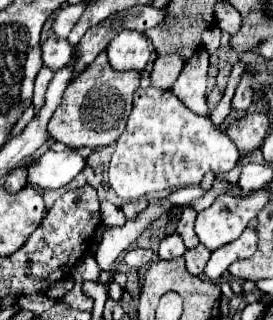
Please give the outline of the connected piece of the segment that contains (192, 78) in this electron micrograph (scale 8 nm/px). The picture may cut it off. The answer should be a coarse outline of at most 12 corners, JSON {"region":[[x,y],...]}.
{"region":[[201,48],[171,90],[191,112],[209,114],[209,54]]}

